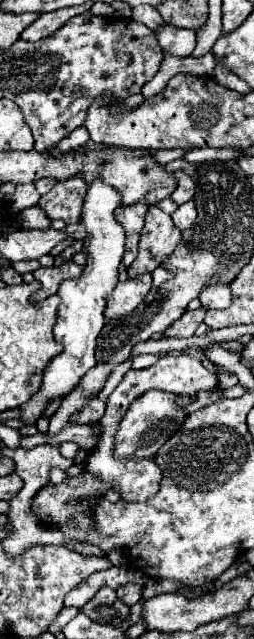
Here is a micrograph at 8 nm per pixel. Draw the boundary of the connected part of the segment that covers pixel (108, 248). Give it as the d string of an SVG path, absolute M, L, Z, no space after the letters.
M101 177L89 183L81 211L81 223L87 229L87 237L83 239L83 253L87 255L87 263L81 277L67 279L59 285L57 295L61 299L61 305L59 305L57 323L53 327L53 335L55 341L63 345L63 351L49 361L47 369L43 371L39 391L25 405L19 407L21 411L19 421L23 421L23 425L35 425L53 399L71 393L79 385L81 377L97 365L95 345L97 345L97 335L105 325L103 311L105 311L107 295L117 285L117 269L125 253L125 231L115 219L115 209L119 205L121 205L121 193L115 187L107 185Z

